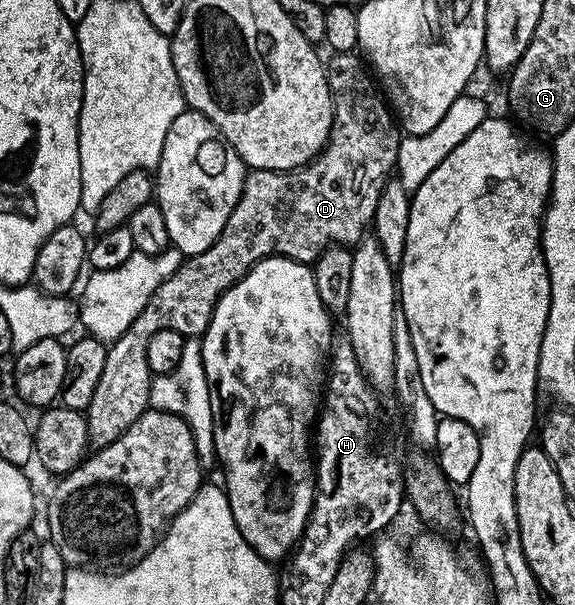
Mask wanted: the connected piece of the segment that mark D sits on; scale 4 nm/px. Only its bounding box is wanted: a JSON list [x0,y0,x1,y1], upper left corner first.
[84,53,400,449]

